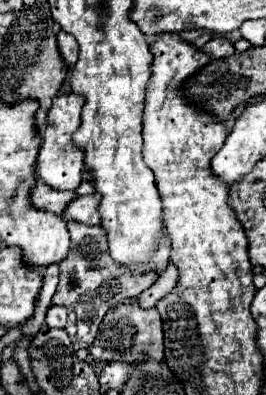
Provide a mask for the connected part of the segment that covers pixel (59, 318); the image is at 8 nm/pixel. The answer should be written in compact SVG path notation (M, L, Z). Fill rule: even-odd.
M52 306L46 312L46 324L52 328L64 328L66 326L66 310L62 306Z

